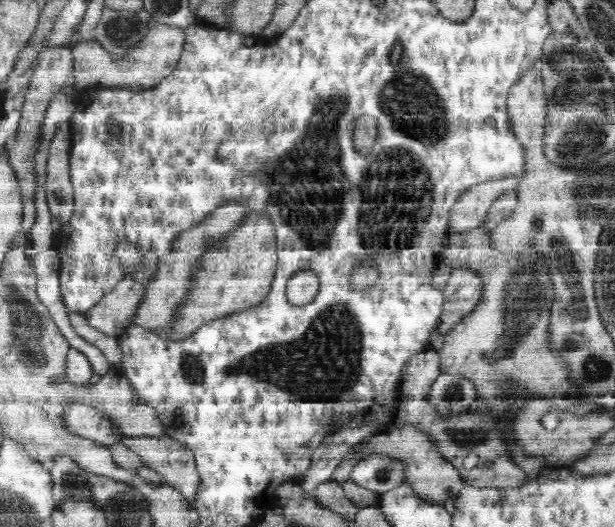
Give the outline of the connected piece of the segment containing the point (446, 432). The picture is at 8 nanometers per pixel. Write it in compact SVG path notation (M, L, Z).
M432 348L417 353L408 360L400 382L395 418L391 420L389 427L401 429L411 424L423 429L432 436L440 455L454 464L466 485L477 488L517 488L528 483L526 473L515 465L507 452L507 446L503 444L503 434L507 433L510 422L504 409L499 408L499 414L494 414L488 410L488 406L482 406L447 418L438 416L434 406L426 401L431 384L440 373L439 364L439 353Z

